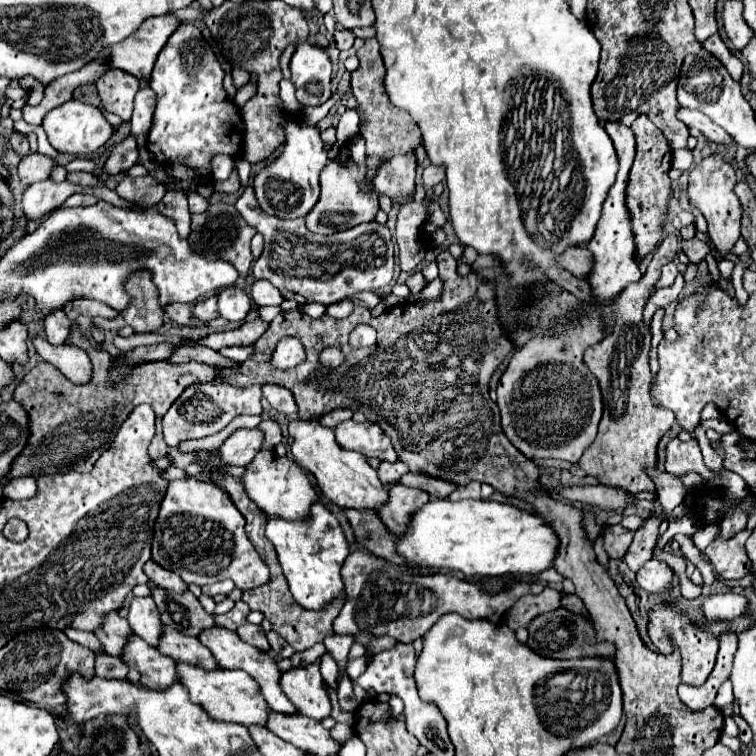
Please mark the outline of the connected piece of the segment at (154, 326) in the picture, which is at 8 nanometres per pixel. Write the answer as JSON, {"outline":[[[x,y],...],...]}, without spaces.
{"outline":[[[137,272],[129,278],[127,284],[129,294],[133,296],[131,308],[123,310],[121,318],[129,324],[137,334],[157,332],[163,324],[163,310],[157,302],[157,288],[151,282],[147,272]]]}

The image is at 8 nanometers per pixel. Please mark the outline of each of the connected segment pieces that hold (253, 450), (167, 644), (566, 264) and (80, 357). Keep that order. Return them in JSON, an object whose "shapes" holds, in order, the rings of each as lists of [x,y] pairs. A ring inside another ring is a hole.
{"shapes":[[[[239,428],[221,444],[221,448],[217,450],[217,456],[221,458],[223,464],[245,466],[261,450],[261,442],[263,442],[263,432],[261,430]]],[[[163,626],[163,636],[159,640],[157,646],[159,652],[163,652],[165,656],[171,656],[173,660],[181,660],[181,662],[189,662],[189,664],[197,664],[201,668],[217,668],[217,662],[213,658],[213,654],[209,652],[209,648],[205,648],[199,638],[195,636],[183,636],[181,632],[175,632],[167,626]]],[[[579,246],[579,248],[567,248],[559,258],[557,262],[567,270],[571,272],[573,276],[579,276],[581,280],[587,280],[587,276],[591,274],[591,254],[587,252],[587,248]]],[[[35,338],[33,346],[43,360],[61,370],[73,384],[87,384],[87,380],[91,380],[91,360],[87,352],[83,352],[83,348],[73,344],[53,346],[41,338]]]]}

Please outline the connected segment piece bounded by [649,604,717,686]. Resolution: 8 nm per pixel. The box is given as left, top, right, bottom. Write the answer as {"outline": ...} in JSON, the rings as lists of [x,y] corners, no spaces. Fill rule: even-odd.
{"outline":[[[655,604],[655,610],[649,614],[649,638],[657,646],[657,652],[661,654],[671,654],[675,648],[681,650],[683,684],[701,686],[711,674],[717,658],[717,638],[711,632],[693,626],[693,622],[679,614],[675,608],[667,608],[667,604]]]}

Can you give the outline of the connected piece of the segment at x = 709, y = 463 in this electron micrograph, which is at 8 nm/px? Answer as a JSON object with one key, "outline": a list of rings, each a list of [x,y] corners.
{"outline":[[[701,426],[695,428],[695,438],[701,446],[701,452],[703,452],[703,458],[705,458],[705,466],[711,470],[711,472],[723,472],[723,458],[713,450],[709,438],[705,436],[705,430]]]}

